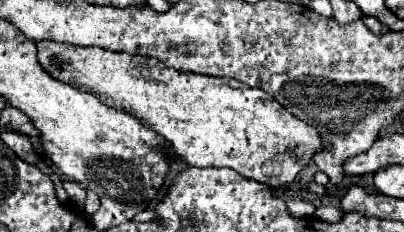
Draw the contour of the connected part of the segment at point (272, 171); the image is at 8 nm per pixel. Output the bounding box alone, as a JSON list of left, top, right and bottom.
[37,41,323,187]

